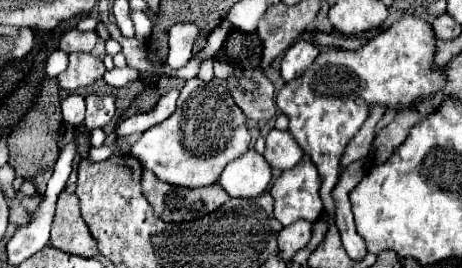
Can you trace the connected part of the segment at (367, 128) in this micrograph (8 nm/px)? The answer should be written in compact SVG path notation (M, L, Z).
M377 104L371 106L369 118L364 122L356 136L349 142L342 155L339 178L349 164L369 156L376 125L384 113L384 107Z

